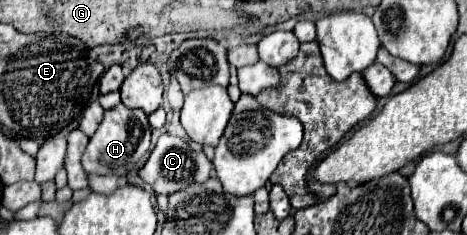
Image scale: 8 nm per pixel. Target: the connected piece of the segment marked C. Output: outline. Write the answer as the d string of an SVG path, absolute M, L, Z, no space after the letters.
M163 133L155 145L155 149L151 151L149 159L145 161L145 165L139 169L139 177L149 183L153 187L153 191L159 195L171 195L175 191L181 191L185 189L189 183L197 181L197 183L203 183L209 179L211 175L211 161L205 157L205 153L197 153L189 147L189 143L181 137L175 137L175 135L169 135L169 133Z

